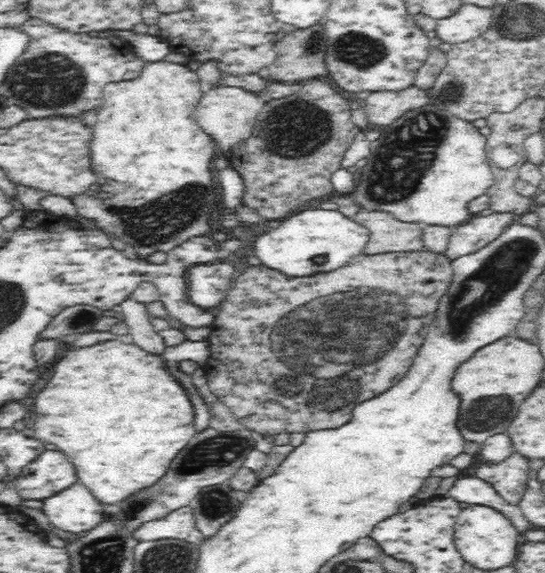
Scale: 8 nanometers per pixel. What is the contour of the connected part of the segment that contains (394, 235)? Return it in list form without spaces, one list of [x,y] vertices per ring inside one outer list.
[[[362,209],[353,215],[352,220],[370,231],[370,241],[363,249],[366,255],[423,249],[423,231],[420,231],[417,223],[400,223],[392,214]]]

